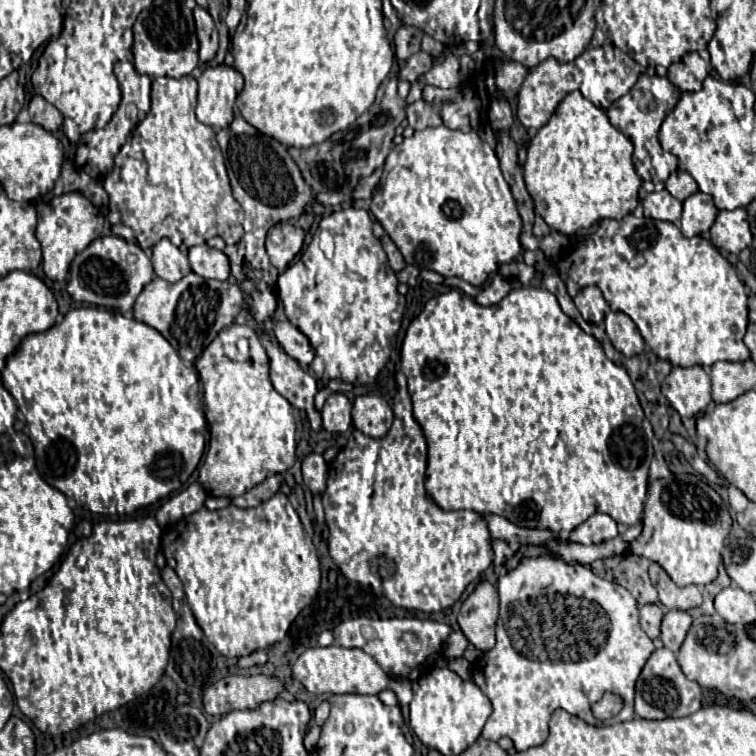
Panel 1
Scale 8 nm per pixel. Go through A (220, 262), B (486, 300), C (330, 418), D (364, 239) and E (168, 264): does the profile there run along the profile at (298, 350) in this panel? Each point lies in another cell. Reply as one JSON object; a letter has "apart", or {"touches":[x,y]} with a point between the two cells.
{"A":"apart","B":"apart","C":"apart","D":{"touches":[308,340]},"E":"apart"}

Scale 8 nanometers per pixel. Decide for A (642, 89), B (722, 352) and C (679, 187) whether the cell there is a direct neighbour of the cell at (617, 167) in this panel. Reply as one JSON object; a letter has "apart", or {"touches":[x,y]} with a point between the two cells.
{"A":{"touches":[630,142]},"B":{"touches":[607,218]},"C":"apart"}

